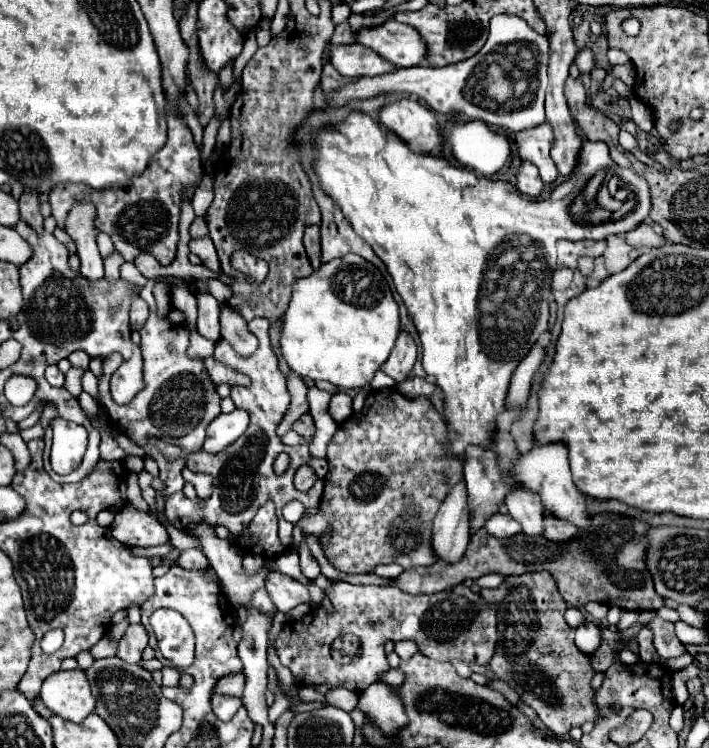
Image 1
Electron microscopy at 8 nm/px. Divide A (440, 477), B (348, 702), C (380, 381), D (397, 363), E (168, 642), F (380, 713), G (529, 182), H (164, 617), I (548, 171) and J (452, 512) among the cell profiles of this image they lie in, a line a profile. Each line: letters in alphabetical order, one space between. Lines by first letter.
A
B
C
D
E H
F
G
I
J

